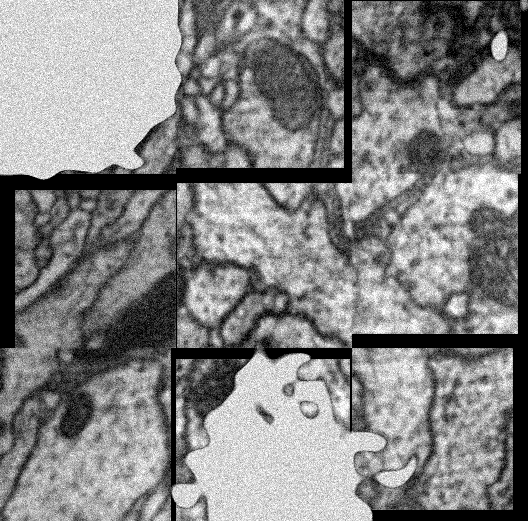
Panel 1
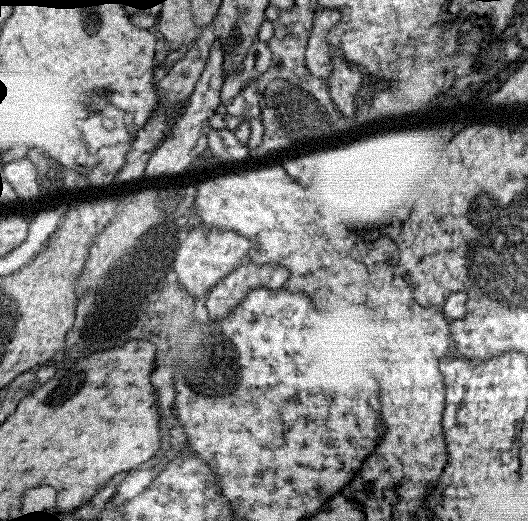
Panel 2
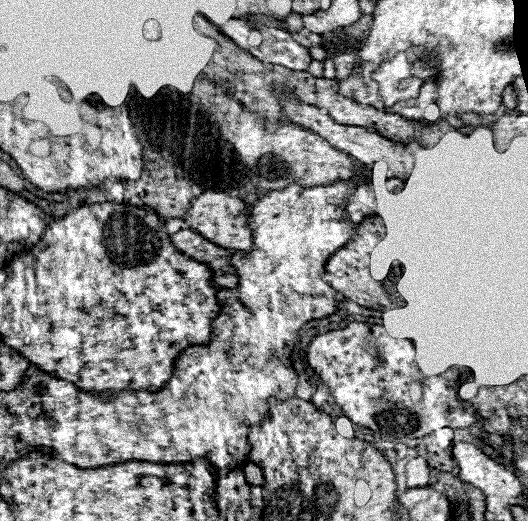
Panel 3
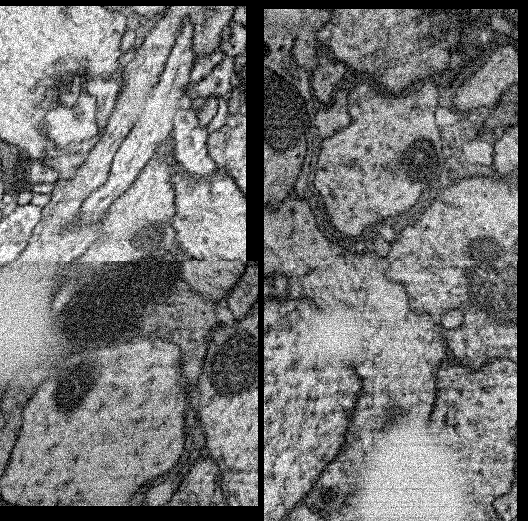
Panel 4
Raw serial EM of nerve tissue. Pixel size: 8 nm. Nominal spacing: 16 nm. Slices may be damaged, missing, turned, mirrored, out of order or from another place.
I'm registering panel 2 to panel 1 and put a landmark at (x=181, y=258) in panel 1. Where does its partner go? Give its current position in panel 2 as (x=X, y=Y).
(x=178, y=218)

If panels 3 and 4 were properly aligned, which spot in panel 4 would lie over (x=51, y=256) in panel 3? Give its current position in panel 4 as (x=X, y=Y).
(x=229, y=453)

